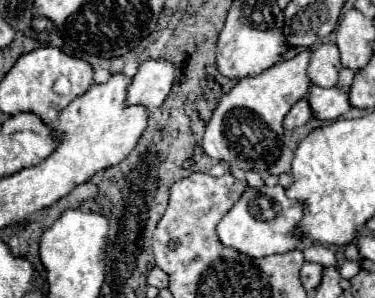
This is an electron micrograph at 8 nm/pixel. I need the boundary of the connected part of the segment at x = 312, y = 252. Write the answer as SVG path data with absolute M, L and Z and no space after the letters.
M312 245L303 250L306 262L319 263L325 267L335 266L336 257L333 251L322 245Z

